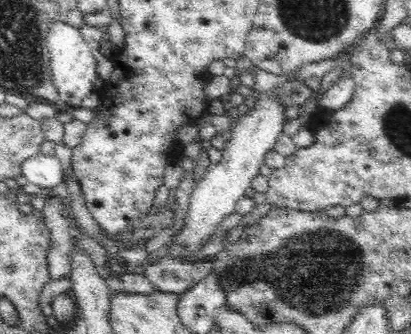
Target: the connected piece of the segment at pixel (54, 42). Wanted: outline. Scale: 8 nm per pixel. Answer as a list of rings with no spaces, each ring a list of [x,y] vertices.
[[[55,22],[47,34],[47,46],[50,60],[50,74],[61,102],[71,108],[79,108],[81,100],[93,91],[97,77],[96,61],[91,54],[92,48],[83,40],[79,29],[65,22]]]

